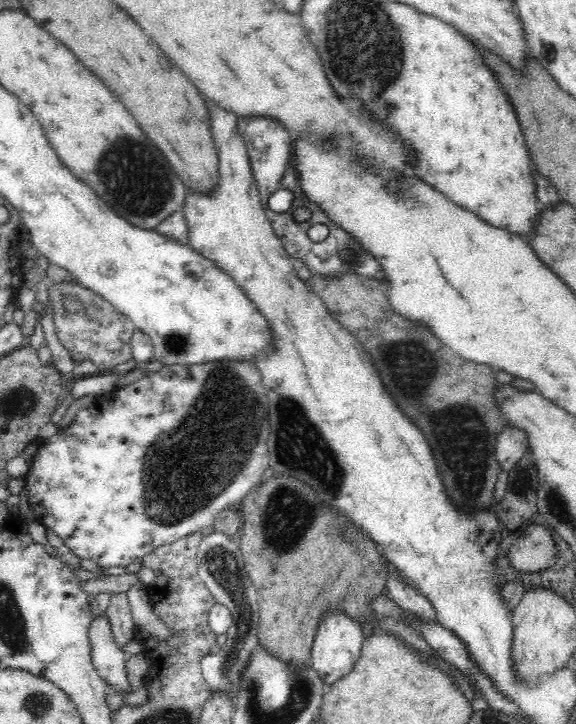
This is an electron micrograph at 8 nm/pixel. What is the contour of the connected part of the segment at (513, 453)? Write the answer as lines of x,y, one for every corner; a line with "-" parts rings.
506,424
505,430
498,436
498,444
496,444
496,456
498,456
501,470
511,472
520,458
528,452
528,447
526,433

